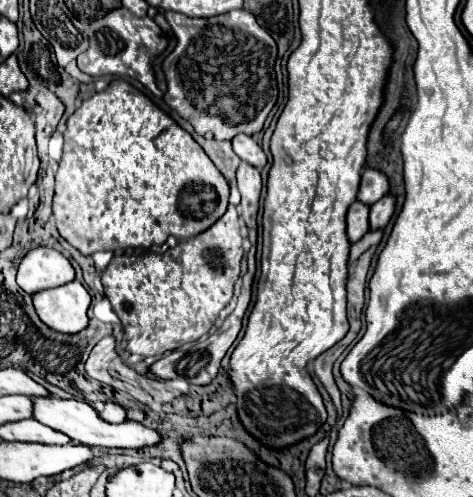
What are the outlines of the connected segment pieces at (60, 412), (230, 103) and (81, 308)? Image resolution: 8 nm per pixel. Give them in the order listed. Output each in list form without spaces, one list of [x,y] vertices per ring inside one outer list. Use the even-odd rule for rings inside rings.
[[[34,397],[32,399],[32,417],[64,435],[68,435],[72,441],[92,447],[130,447],[140,449],[146,445],[160,443],[160,435],[136,421],[124,421],[120,425],[112,425],[106,421],[100,421],[94,407],[90,407],[86,401],[78,399],[58,399],[58,397]]]
[[[240,9],[208,19],[190,19],[176,11],[164,11],[166,21],[170,23],[176,35],[174,51],[162,61],[162,71],[168,81],[168,91],[164,101],[186,119],[198,135],[212,133],[214,139],[234,139],[238,133],[256,135],[262,131],[264,121],[278,99],[274,61],[276,61],[276,41],[264,31],[252,13]]]
[[[78,281],[32,293],[32,301],[38,317],[58,333],[78,333],[88,325],[90,295]]]

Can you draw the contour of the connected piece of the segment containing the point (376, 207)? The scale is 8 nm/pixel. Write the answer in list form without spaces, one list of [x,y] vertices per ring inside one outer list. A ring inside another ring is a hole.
[[[386,193],[380,201],[376,201],[370,209],[370,229],[382,229],[394,213],[394,205],[396,197],[392,193]]]

